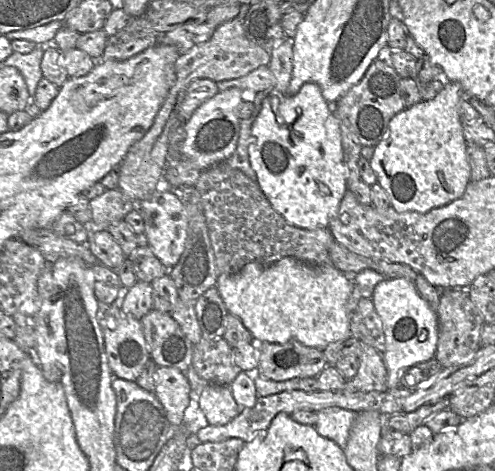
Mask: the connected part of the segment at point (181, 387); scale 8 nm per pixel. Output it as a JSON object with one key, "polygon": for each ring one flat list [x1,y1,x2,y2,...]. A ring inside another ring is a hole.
{"polygon":[[156,367,154,392,165,407,170,422,176,426,183,424,184,412,190,403,190,391,185,372,172,367]]}

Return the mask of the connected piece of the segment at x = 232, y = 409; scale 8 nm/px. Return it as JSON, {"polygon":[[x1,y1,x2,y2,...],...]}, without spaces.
{"polygon":[[207,384,199,395,198,403,211,426,225,425,240,412,228,386]]}

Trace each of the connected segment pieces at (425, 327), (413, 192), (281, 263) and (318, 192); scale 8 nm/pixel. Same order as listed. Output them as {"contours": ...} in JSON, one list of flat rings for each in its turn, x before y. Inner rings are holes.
{"contours":[[[386,278,376,284,371,300,382,320,385,351,382,355,387,369,387,387,400,387,401,373,416,364,435,357,438,341,438,313,419,294,415,281,405,278]],[[450,81,433,99,398,112,390,120,384,139,375,146,370,166,397,212,427,213,464,194,471,174,458,112,462,92,459,83]],[[284,257,269,265,248,263,235,274,219,274,215,287,228,312,239,318,255,339,278,344,300,342,323,350,330,343,351,336,348,300,352,286,350,276,333,265,312,265,293,257]],[[314,82,302,85,299,92,295,95,282,93,277,88,273,88,263,99,262,107,257,115,251,130,250,143,248,146,249,160,256,173,256,181,272,205,272,207,291,225,303,229,327,228,331,220,336,215,344,193,347,191,347,170,344,161,344,154,341,141,341,131,339,120,331,110,329,104,323,97,320,87]]]}

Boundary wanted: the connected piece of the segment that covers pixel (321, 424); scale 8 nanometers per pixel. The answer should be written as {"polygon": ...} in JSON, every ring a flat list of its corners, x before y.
{"polygon":[[337,407,322,409,317,412,318,420,313,427,319,435,332,440,344,450,356,415,354,411]]}

